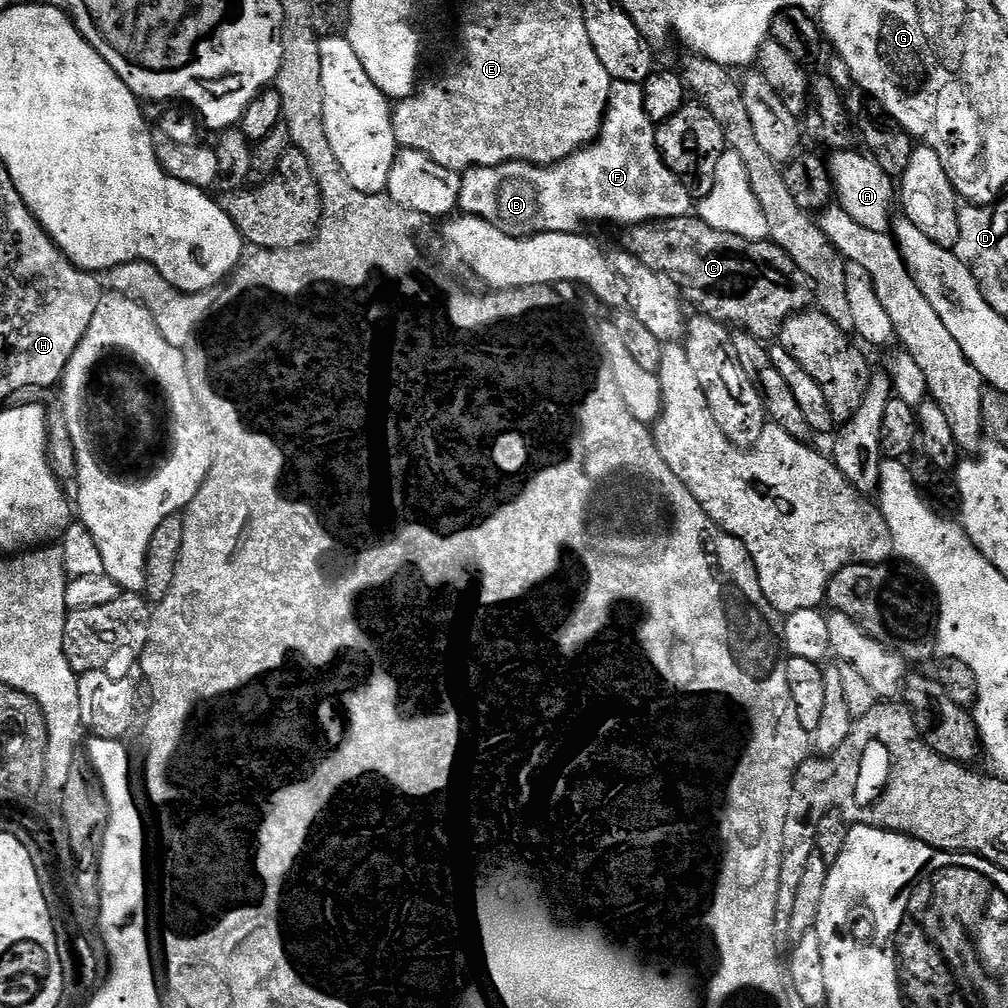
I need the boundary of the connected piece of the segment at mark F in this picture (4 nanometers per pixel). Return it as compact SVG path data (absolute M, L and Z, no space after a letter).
M617 80L612 85L600 135L591 144L557 164L512 162L512 174L518 172L522 180L540 180L544 210L538 218L544 232L579 233L587 220L639 226L689 215L694 208L692 195L664 165L656 145L656 130L657 125L646 114L643 87Z

